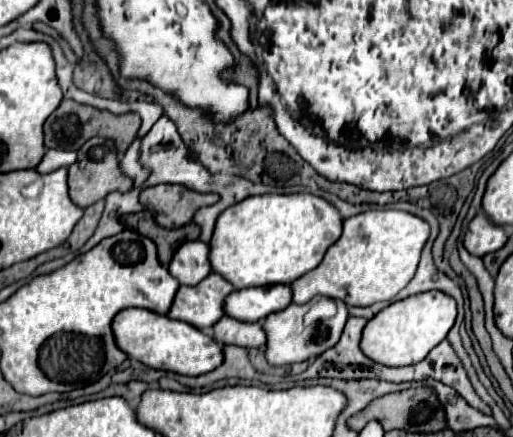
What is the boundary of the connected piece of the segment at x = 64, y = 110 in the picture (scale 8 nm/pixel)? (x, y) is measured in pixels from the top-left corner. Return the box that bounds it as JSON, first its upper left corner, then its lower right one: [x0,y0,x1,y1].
[44,99,140,153]

